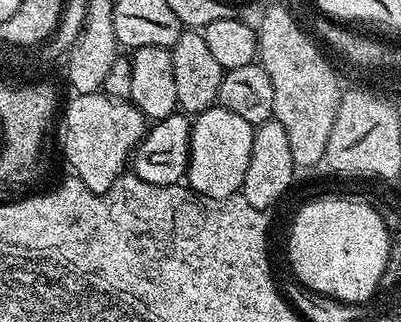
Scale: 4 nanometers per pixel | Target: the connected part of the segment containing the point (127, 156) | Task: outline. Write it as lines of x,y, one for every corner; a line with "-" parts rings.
104,92
77,94
69,103
64,103
59,118
59,148
61,144
65,162
73,169
70,171
76,178
91,192
102,194
126,173
146,131
146,116
132,102
124,98
110,98

